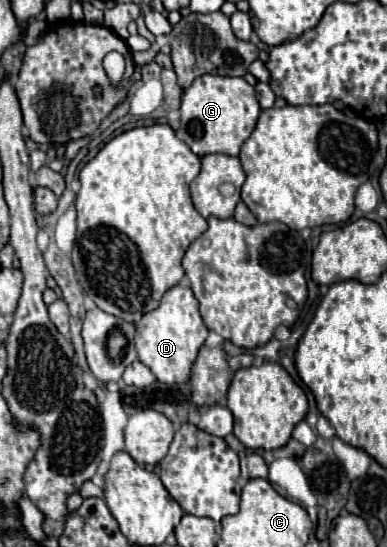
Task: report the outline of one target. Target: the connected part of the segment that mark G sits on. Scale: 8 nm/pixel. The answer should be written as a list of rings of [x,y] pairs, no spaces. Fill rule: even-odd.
[[[205,74],[201,78],[195,78],[195,82],[183,92],[181,126],[177,130],[177,138],[183,140],[199,158],[207,154],[237,156],[243,142],[255,130],[259,114],[261,106],[255,88],[243,78],[223,78]]]

